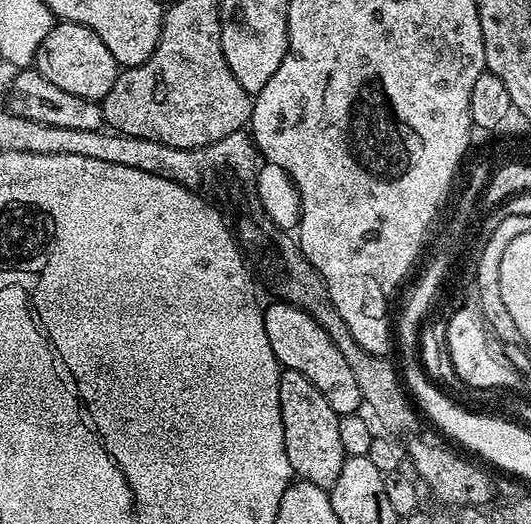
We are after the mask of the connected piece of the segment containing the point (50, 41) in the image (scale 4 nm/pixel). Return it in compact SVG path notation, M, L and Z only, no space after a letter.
M57 21L45 36L44 45L38 48L34 69L44 75L57 88L72 92L76 96L91 100L102 100L114 88L118 67L110 48L98 40L98 36L89 26Z

